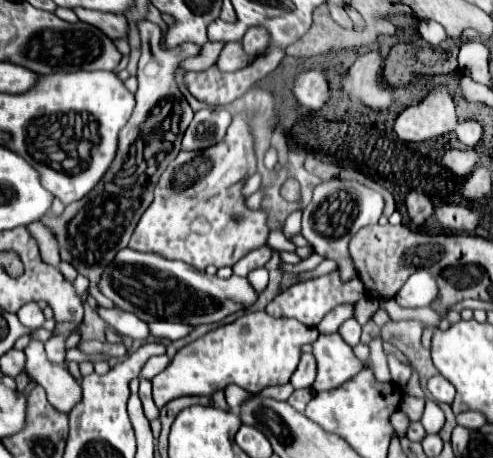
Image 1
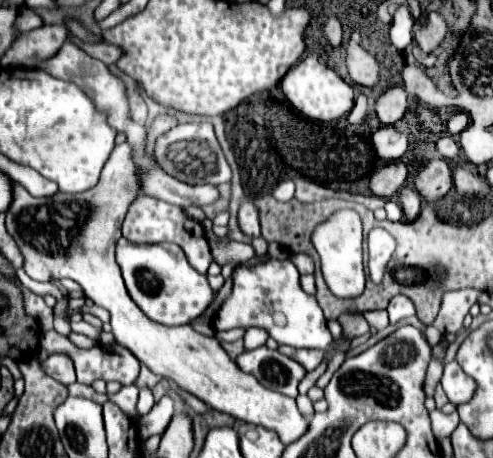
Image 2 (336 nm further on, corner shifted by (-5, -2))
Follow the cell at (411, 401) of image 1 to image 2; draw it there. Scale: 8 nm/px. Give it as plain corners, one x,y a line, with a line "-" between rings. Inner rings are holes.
433,410
429,412
431,416
431,426
433,426
433,434
437,440
443,440
443,438
449,438
451,432
457,428
459,424
459,414
453,412
453,414
443,414
441,410

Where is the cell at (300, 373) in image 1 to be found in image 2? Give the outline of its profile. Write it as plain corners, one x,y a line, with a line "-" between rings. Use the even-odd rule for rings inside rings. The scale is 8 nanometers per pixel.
295,350
295,352
291,354
291,358
293,358
295,362
301,362
301,366
309,372
309,370
315,370
315,368
321,364
323,352
321,352
321,350

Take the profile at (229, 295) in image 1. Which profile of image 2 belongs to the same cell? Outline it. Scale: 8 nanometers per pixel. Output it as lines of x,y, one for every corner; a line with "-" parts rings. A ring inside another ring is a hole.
125,238
119,240
117,244
117,264
121,266
123,272
123,280
127,286
129,296
133,298
133,302
143,310
145,316
149,316
155,322
161,322
165,326
183,326
193,322
197,316
201,316
201,312
213,302
213,288
207,282
205,274
199,274
189,262
185,252
173,244
173,246
163,246
163,244
131,244

